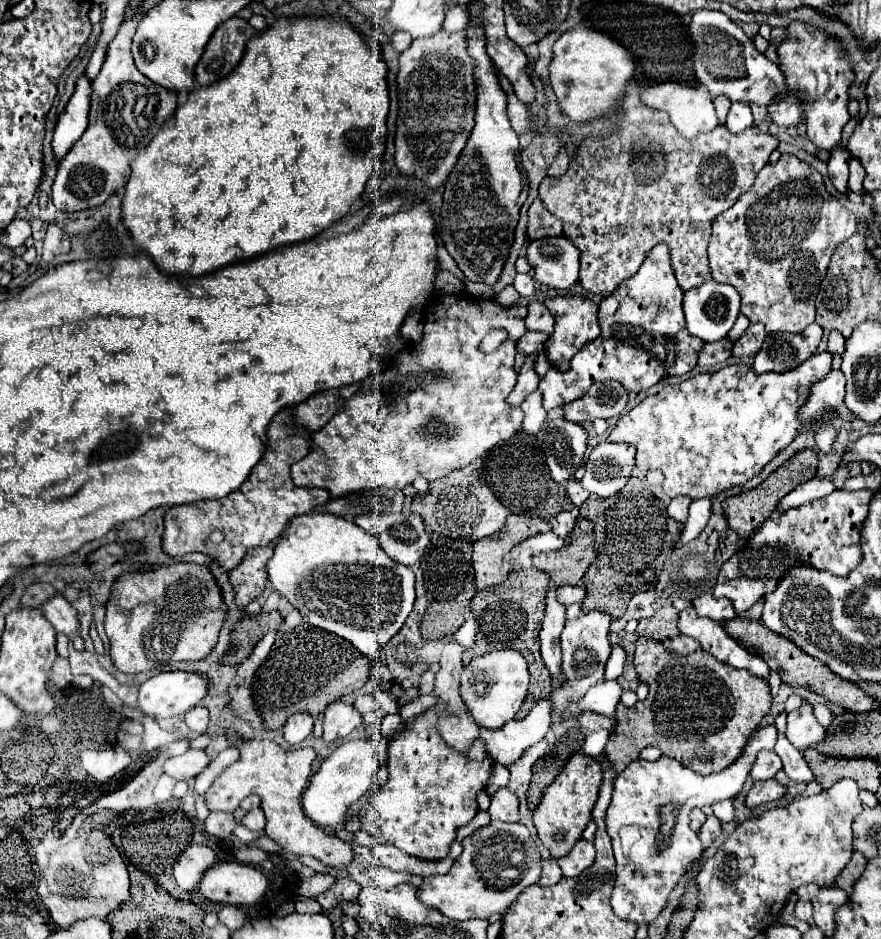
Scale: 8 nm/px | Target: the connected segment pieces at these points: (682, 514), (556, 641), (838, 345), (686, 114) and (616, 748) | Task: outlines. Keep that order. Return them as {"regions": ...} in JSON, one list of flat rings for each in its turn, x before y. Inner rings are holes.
{"regions":[[[676,496,672,502,670,502,670,506,668,506,668,514,674,518,674,520,678,520,678,522,686,522,686,518,688,518,688,504,690,504,692,500,690,498,686,498,686,496]],[[550,586,546,594,546,616,540,630,540,652,552,678,560,678,560,632,564,628,566,608,556,598,556,588]],[[832,330,830,336,828,336,828,352,842,354,842,350,844,350,844,336,840,332]],[[660,82,660,84,648,84,640,88,640,98,644,104,658,108,658,110,666,110,670,114,670,122,674,124,674,128,684,136,684,138,694,138,698,134,710,132,718,126,718,118,714,114,714,104,712,104,712,96,708,94,708,90,704,86,684,86,680,82]],[[642,636,636,640,634,666,640,682,648,684,650,692,648,698,634,708,620,706,616,710,618,722,606,746,606,756,614,774,620,774,630,762,634,762,646,746,660,748,664,756,678,760,698,774,720,772,742,754,746,738,758,728,772,704,770,688,764,678,748,674,742,668,732,668,704,650,680,656,674,654,666,642],[726,698,728,704,724,706,722,700],[700,700,702,706,706,704,704,708,698,708]]]}

